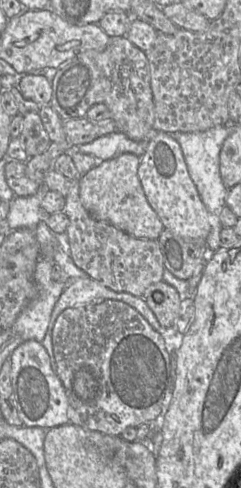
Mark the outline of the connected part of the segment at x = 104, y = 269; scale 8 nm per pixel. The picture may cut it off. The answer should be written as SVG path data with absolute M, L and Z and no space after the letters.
M79 178L71 180L71 188L65 197L64 213L69 222L63 243L70 257L91 279L110 290L144 299L146 290L163 280L163 255L158 240L135 238L109 223L93 218L81 203Z

